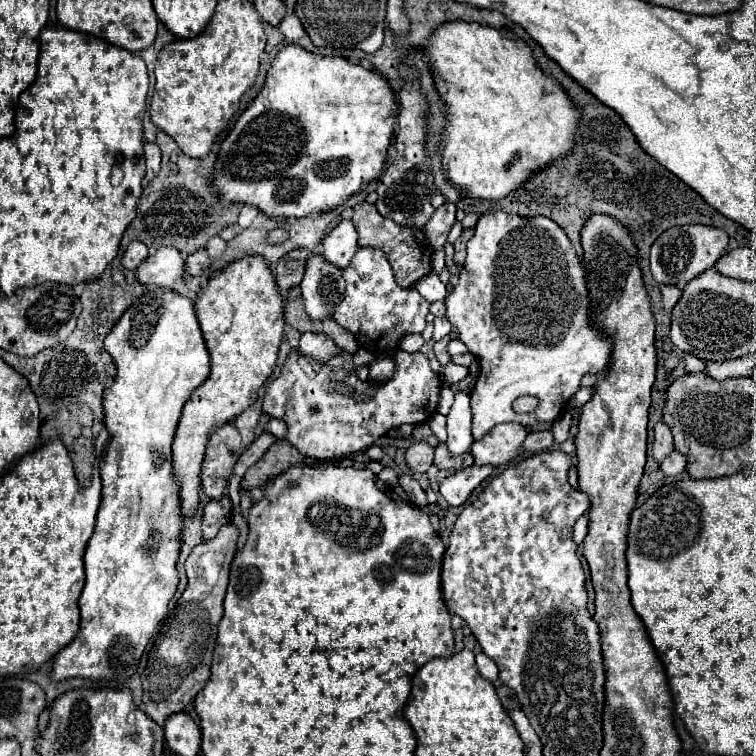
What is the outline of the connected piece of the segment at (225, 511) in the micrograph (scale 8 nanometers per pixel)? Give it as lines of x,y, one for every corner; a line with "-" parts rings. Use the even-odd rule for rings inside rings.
229,496
209,500
203,506
203,520
201,520
203,538
205,540
215,538
219,528
225,526
229,520
231,520
231,500
229,500

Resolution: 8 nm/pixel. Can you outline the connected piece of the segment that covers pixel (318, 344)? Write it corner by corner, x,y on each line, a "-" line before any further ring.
303,332
299,340
299,352
303,356
315,358
319,362
329,362
337,354
337,344
327,338
325,334
315,334
315,332

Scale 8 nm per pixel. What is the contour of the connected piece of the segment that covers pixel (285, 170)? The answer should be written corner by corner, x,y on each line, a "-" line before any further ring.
289,44
273,60
271,68
267,70
265,84
259,90
259,94
243,110
243,114
237,118
237,122
233,124
229,134
219,142
217,162
213,166
213,178
211,178
213,192
215,192
217,200
221,200
223,204
251,204
251,206
259,208
259,212
265,214
267,218
303,218
309,212
335,210
337,206
343,206
353,194
361,192
371,180
375,180
375,178
379,178
383,174
387,148
389,148
389,144
391,144
391,140
395,136
395,110
397,110
395,94
389,88
389,84
381,78
381,74
377,74
375,70
367,70
367,68
363,68
359,64
351,64
345,58
339,58
339,56
311,54
311,52
303,50
297,44

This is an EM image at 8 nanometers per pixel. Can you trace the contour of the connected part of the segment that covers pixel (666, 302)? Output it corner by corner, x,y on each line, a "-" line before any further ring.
667,284
667,286
661,286
661,294
663,294
663,306
665,306
665,310
671,310
677,304
677,300
679,300
681,290
679,290
679,286

